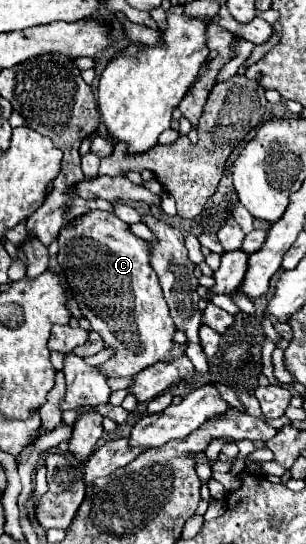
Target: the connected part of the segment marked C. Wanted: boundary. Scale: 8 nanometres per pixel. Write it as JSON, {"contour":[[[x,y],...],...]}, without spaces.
{"contour":[[[88,210],[82,216],[72,218],[62,226],[58,234],[58,264],[62,268],[64,280],[68,282],[70,296],[78,302],[82,316],[90,322],[92,330],[102,336],[106,346],[116,348],[116,354],[100,364],[98,368],[106,376],[126,376],[132,378],[146,366],[174,358],[178,352],[186,350],[186,344],[174,344],[172,336],[176,332],[164,300],[158,276],[150,266],[150,244],[130,232],[130,224],[122,222],[116,214],[104,210]]]}

